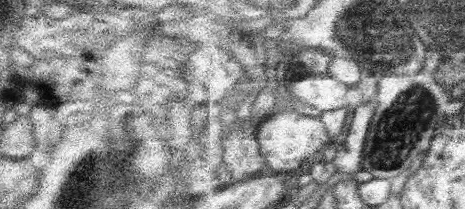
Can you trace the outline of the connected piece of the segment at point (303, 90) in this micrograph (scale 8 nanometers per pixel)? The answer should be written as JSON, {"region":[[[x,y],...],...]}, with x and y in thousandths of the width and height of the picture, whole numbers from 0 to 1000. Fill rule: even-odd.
{"region":[[[660,359],[632,383],[624,411],[639,474],[699,536],[746,507],[755,421],[733,383],[699,359]]]}

